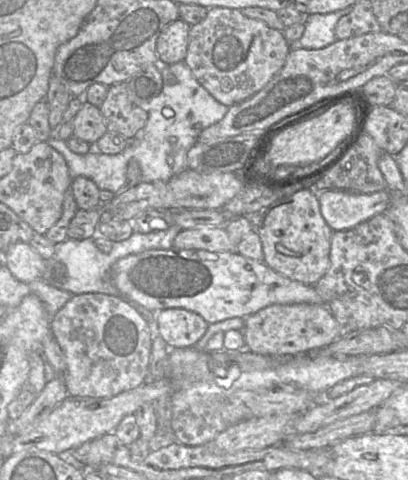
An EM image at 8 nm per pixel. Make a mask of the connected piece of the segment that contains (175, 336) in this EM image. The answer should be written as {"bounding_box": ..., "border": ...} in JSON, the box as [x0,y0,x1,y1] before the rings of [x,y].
{"bounding_box":[155,308,209,348],"border":[[[182,308],[164,309],[155,316],[158,335],[170,348],[194,346],[209,326],[199,314]]]}

